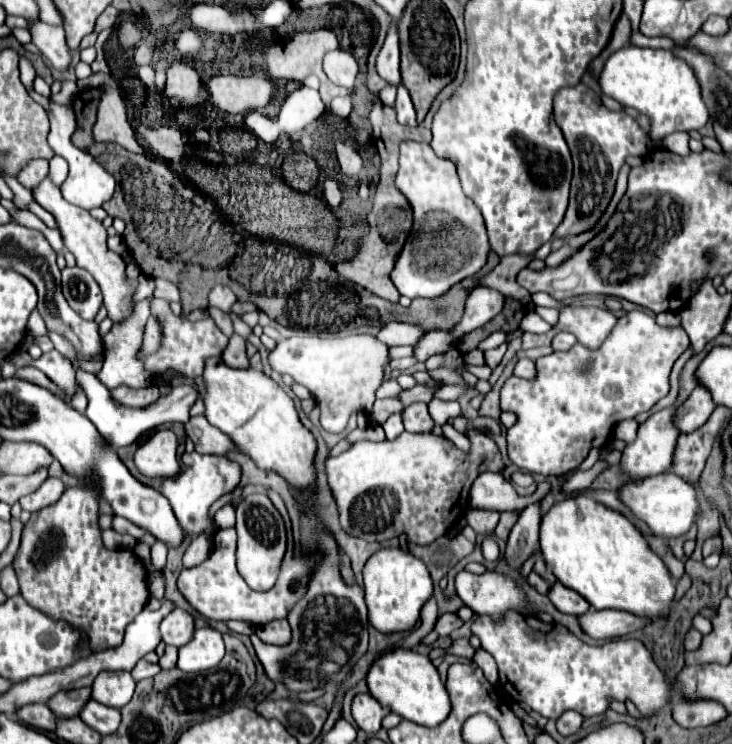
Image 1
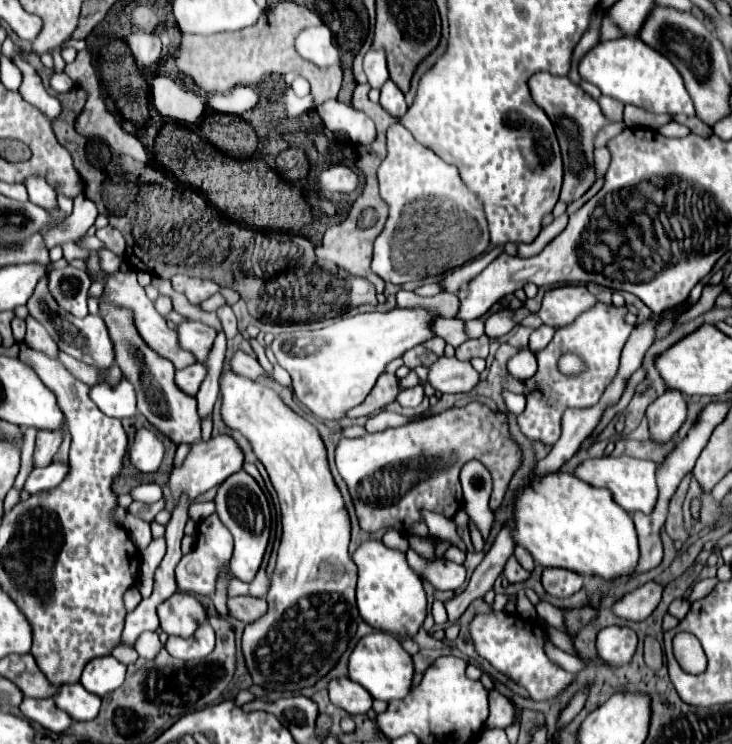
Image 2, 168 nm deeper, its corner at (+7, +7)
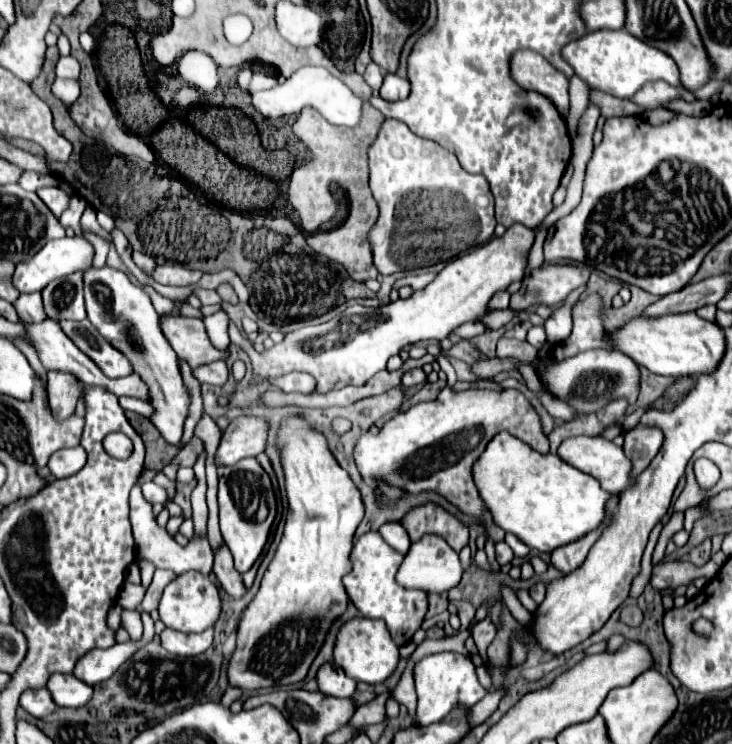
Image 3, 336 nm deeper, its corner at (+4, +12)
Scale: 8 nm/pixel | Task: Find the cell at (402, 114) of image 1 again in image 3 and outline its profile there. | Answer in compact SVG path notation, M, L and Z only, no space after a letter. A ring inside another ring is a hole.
M388 74L384 78L384 84L380 88L380 96L384 100L402 100L410 94L410 82L396 76L396 74Z

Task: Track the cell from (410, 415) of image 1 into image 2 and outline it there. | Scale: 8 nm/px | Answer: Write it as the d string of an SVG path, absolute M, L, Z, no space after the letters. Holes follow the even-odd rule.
M415 385L409 389L403 389L397 397L397 401L401 403L401 407L417 407L423 401L423 385Z

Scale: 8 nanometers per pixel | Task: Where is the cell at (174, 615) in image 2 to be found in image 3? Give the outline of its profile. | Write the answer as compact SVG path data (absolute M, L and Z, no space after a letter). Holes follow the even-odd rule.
M186 572L184 576L178 576L176 582L168 584L168 588L162 594L160 600L160 620L178 632L192 634L192 632L204 632L206 628L214 626L220 614L220 594L218 588L210 582L208 576L200 576L198 572Z

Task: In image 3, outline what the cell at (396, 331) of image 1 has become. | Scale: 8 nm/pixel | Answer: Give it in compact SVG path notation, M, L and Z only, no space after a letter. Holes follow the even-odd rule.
M506 308L506 310L498 310L498 312L488 312L488 314L480 316L478 322L484 324L488 330L498 330L498 328L502 328L504 324L508 324L514 316L516 316L516 314L514 314L510 308Z

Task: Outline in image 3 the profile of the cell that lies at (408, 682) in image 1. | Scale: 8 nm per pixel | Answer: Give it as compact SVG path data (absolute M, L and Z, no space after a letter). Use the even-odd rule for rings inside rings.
M354 618L346 622L338 634L336 648L334 648L334 662L340 664L344 672L356 682L382 684L396 672L398 662L400 662L400 650L394 644L384 620Z

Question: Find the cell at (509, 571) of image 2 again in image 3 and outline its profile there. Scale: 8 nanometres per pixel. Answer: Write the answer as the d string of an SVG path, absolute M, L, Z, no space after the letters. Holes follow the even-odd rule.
M498 542L496 544L496 560L498 560L500 566L510 564L514 560L514 552L512 552L512 548L506 542Z

